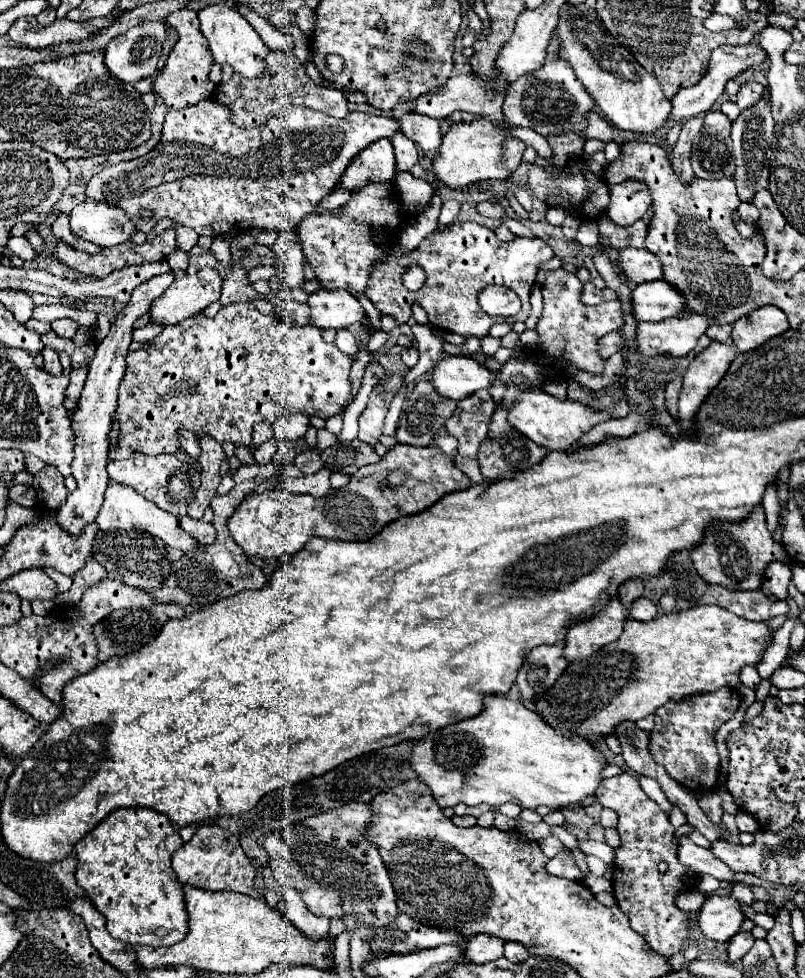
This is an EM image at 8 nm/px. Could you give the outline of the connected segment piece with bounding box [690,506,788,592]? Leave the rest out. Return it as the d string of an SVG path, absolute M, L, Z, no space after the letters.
M758 506L748 520L742 524L724 524L724 522L712 522L710 528L706 528L706 536L702 544L694 550L690 550L690 558L694 562L694 568L708 584L720 584L732 592L750 592L760 590L762 576L770 562L786 562L786 550L772 540L772 534L766 528L762 506Z

